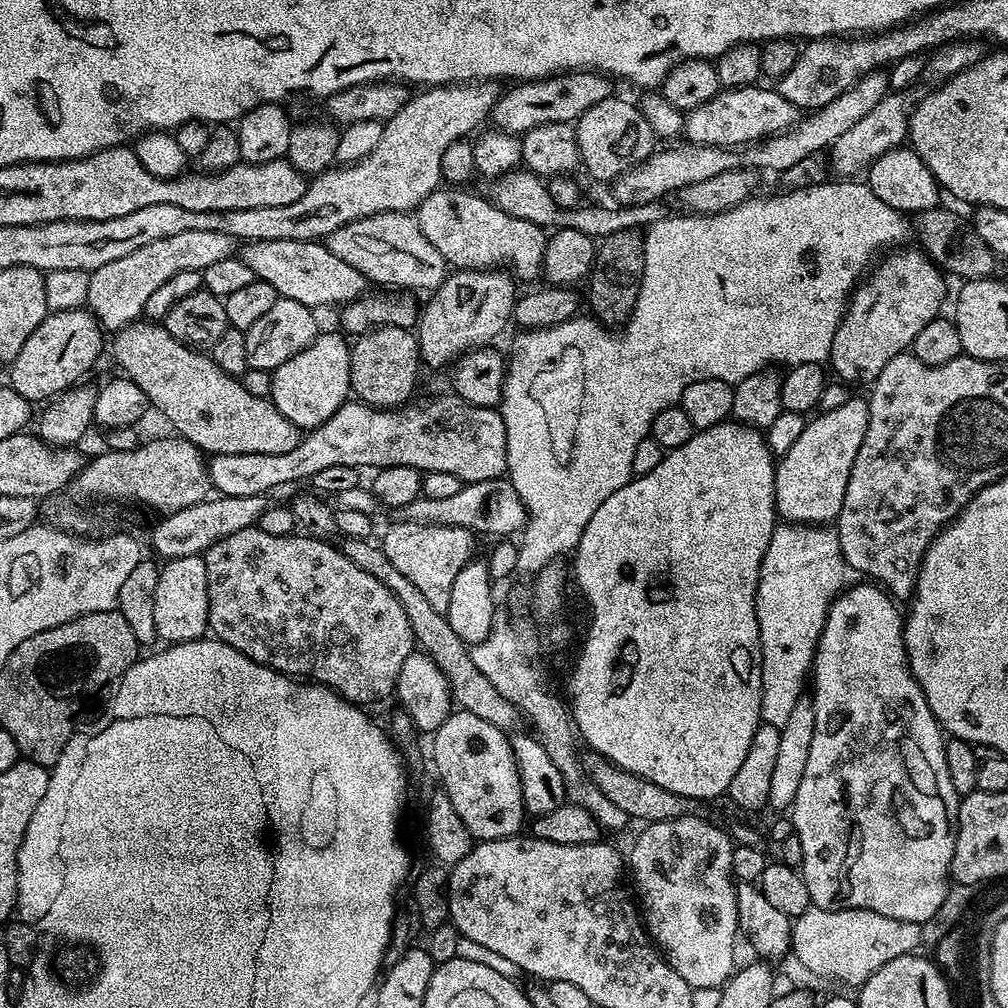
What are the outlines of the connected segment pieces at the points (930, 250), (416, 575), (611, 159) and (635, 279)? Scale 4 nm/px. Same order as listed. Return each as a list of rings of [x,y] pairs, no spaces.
[[[937,206],[925,212],[915,213],[914,236],[920,239],[919,247],[934,261],[937,268],[949,277],[960,276],[961,281],[987,280],[995,277],[996,264],[998,265],[996,253],[990,250],[990,246],[986,246],[986,242],[982,242],[982,238],[978,238],[975,228],[965,217],[963,220],[958,213],[944,207]]]
[[[418,522],[389,523],[388,533],[382,547],[399,571],[414,586],[422,590],[423,597],[434,606],[434,610],[447,613],[450,606],[450,586],[458,578],[458,570],[473,559],[477,537],[470,530],[445,524],[419,524]]]
[[[613,94],[598,102],[598,106],[590,106],[574,124],[583,171],[605,182],[611,182],[635,164],[641,164],[658,148],[656,134],[641,109],[633,102],[632,105],[628,100],[619,100],[618,96]]]
[[[630,228],[624,230],[618,230],[617,233],[610,234],[608,237],[601,239],[596,246],[596,261],[592,263],[592,270],[587,277],[586,285],[588,284],[588,300],[586,296],[586,304],[589,304],[591,315],[595,319],[599,320],[601,324],[605,326],[620,326],[627,321],[628,317],[632,315],[634,306],[638,300],[638,294],[640,293],[640,287],[642,286],[642,274],[644,273],[644,232],[639,228]]]

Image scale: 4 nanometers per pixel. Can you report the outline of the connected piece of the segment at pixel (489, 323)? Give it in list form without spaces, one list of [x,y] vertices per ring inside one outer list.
[[[465,268],[445,276],[420,308],[415,334],[420,341],[423,363],[427,367],[429,364],[432,368],[447,369],[465,353],[489,347],[492,339],[502,335],[512,320],[518,295],[516,287],[517,281],[507,271],[495,268]]]

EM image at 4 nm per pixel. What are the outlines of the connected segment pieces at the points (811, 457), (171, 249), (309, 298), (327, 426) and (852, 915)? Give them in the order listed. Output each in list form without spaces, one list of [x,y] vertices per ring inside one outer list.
[[[853,398],[835,410],[813,415],[802,430],[802,435],[776,466],[776,511],[784,522],[832,522],[842,510],[842,498],[846,498],[846,482],[850,482],[850,470],[854,470],[854,458],[866,438],[866,426],[870,422],[867,399]]]
[[[186,230],[183,234],[174,234],[159,242],[149,242],[90,273],[86,308],[96,317],[102,329],[115,334],[144,316],[146,298],[150,298],[150,294],[154,294],[154,290],[158,290],[158,286],[162,286],[173,274],[178,274],[178,270],[198,270],[203,273],[206,266],[222,262],[222,258],[230,258],[237,252],[238,241],[235,237],[218,234],[214,230]]]
[[[278,238],[274,242],[247,242],[239,249],[238,255],[250,270],[254,270],[256,279],[270,282],[274,286],[277,297],[302,302],[306,307],[313,310],[321,310],[327,304],[343,306],[349,304],[351,300],[357,300],[366,292],[366,281],[354,266],[342,262],[342,258],[330,254],[330,250],[325,243],[318,240],[291,240],[290,238]]]
[[[447,394],[436,396],[433,400],[424,400],[421,404],[409,402],[399,408],[371,408],[369,404],[345,402],[322,426],[311,429],[301,439],[294,450],[277,450],[274,454],[234,454],[233,456],[213,455],[208,460],[208,476],[212,479],[213,489],[219,495],[234,498],[250,498],[271,493],[271,488],[280,488],[283,484],[296,484],[299,480],[311,481],[318,470],[330,466],[350,466],[357,470],[372,468],[379,470],[390,466],[410,466],[421,474],[441,472],[454,474],[464,484],[499,480],[507,473],[506,462],[506,426],[495,407],[483,408],[471,405],[460,396]]]
[[[808,908],[801,916],[795,917],[792,925],[791,955],[796,955],[796,960],[808,972],[816,976],[826,976],[834,980],[840,980],[853,986],[859,986],[868,980],[886,962],[894,958],[911,955],[922,944],[922,925],[918,923],[902,922],[898,919],[886,918],[876,911],[868,911],[865,908],[844,908],[831,911],[829,908]]]

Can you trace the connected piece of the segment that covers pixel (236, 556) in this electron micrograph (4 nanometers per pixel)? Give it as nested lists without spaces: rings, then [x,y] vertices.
[[[253,526],[220,539],[203,553],[203,557],[206,562],[207,593],[210,597],[208,627],[217,639],[234,646],[239,652],[246,653],[250,659],[258,661],[259,664],[275,668],[277,672],[282,672],[285,676],[311,678],[315,683],[339,692],[352,704],[369,706],[368,704],[374,703],[375,700],[384,700],[395,693],[398,670],[402,670],[402,662],[406,662],[406,658],[414,651],[414,639],[411,626],[407,622],[406,611],[399,604],[395,594],[387,589],[382,581],[356,566],[350,558],[344,557],[335,543],[303,534],[268,534],[259,526]]]

